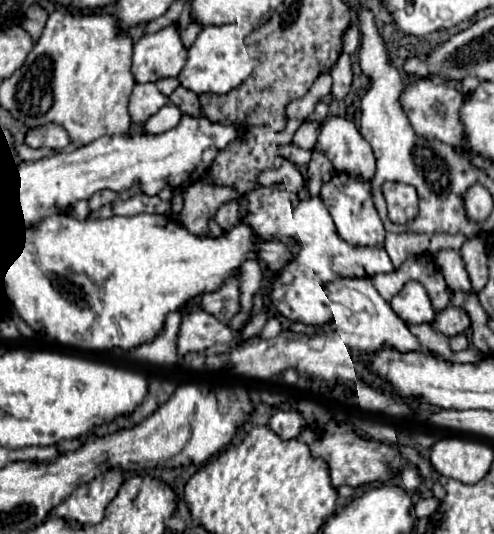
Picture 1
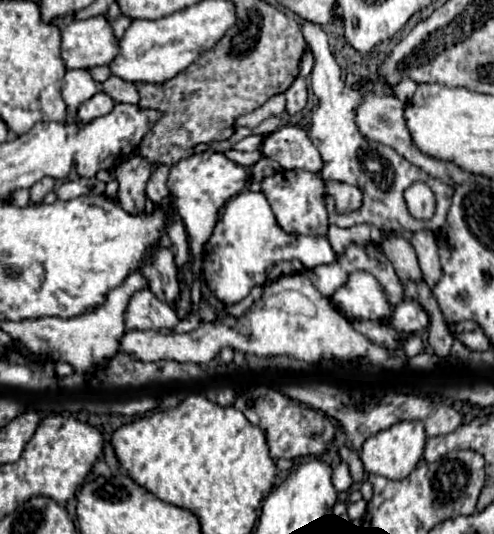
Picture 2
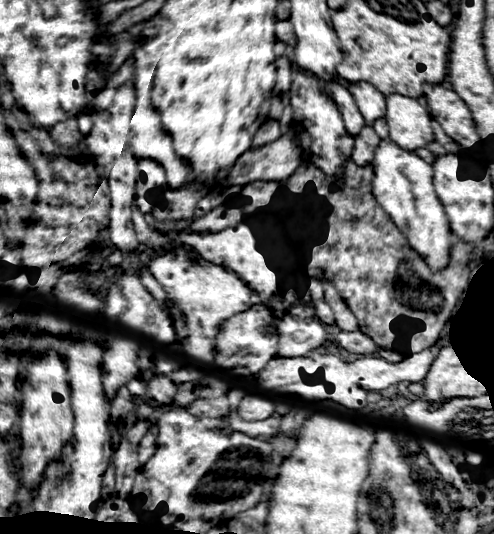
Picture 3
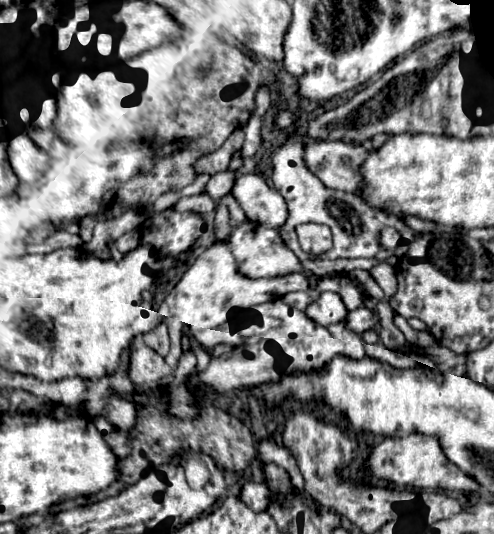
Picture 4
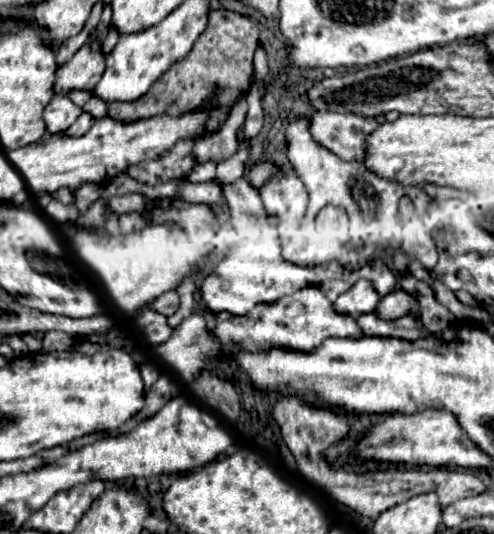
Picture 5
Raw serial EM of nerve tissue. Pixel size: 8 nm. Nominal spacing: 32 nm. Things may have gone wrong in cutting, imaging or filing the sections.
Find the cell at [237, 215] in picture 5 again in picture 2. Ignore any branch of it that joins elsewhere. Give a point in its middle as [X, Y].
[265, 167]

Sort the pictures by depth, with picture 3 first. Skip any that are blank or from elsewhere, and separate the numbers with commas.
3, 2, 1, 4, 5

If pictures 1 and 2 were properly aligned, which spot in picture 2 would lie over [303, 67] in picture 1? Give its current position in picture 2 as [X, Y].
[256, 88]

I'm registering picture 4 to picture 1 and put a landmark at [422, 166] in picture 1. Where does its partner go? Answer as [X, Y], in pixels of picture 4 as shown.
[334, 212]

